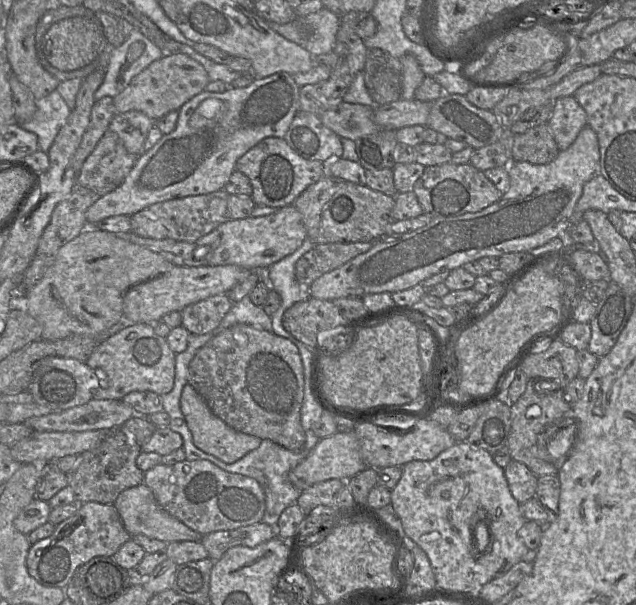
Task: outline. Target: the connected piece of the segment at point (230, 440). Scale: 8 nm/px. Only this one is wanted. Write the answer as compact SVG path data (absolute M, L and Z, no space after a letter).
M189 383L182 390L180 409L192 434L194 445L225 463L231 464L238 461L250 451L257 449L262 442L261 438L239 432L217 417L204 398Z

